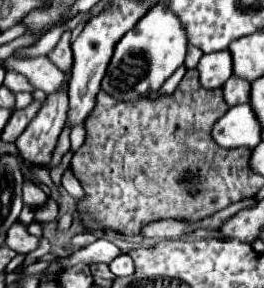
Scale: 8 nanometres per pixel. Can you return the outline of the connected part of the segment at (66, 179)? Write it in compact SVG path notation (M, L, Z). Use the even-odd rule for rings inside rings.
M66 169L64 175L62 175L62 187L64 187L64 189L66 189L74 199L84 197L84 191L80 189L80 183L76 183L76 177L72 175L70 169Z

